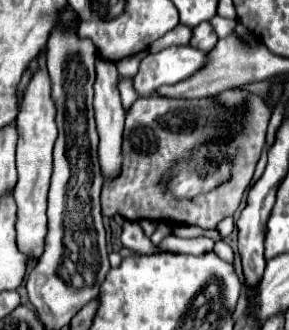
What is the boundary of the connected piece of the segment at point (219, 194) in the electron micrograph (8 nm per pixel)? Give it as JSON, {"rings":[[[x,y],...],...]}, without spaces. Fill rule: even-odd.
{"rings":[[[250,93],[240,111],[230,111],[218,103],[218,97],[200,99],[170,99],[170,97],[146,97],[136,99],[132,105],[132,119],[126,119],[124,127],[124,165],[118,181],[110,181],[102,189],[102,215],[122,215],[130,221],[150,219],[170,225],[196,225],[200,229],[214,229],[222,219],[234,215],[244,191],[248,189],[256,163],[262,155],[266,127],[270,121],[270,109],[264,105],[258,93]],[[224,137],[226,153],[230,155],[230,179],[214,187],[210,193],[202,193],[190,199],[176,199],[166,189],[166,181],[172,179],[174,167],[182,161],[190,161],[202,145],[216,143]]]}

